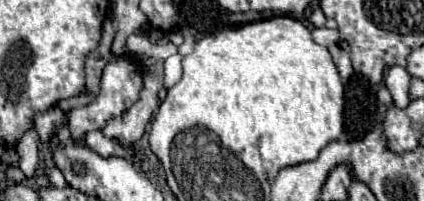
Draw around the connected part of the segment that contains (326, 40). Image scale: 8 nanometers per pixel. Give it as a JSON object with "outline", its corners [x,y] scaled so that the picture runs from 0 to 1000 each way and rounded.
{"outline":[[[771,134],[738,144],[738,204],[762,224],[762,234],[781,234],[800,204],[800,154],[785,154],[785,144],[771,144]]]}

